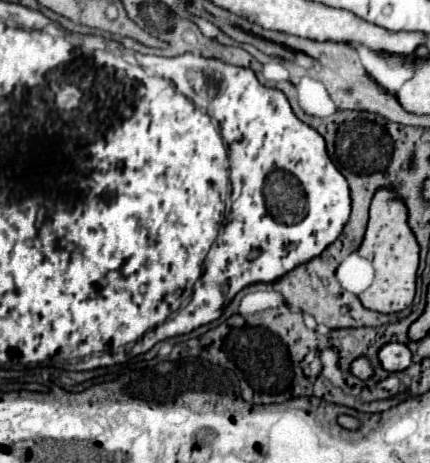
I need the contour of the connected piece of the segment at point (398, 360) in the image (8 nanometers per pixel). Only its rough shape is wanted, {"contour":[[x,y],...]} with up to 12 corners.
{"contour":[[386,344],[378,352],[388,372],[406,370],[412,352],[404,344]]}

